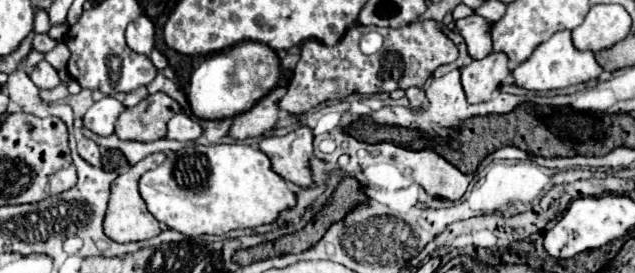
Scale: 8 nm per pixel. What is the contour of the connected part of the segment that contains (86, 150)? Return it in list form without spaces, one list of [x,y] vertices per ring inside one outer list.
[[[81,138],[81,140],[77,142],[77,152],[79,152],[79,156],[81,156],[87,164],[91,164],[91,166],[99,166],[99,164],[101,164],[99,146],[97,146],[93,140]]]

